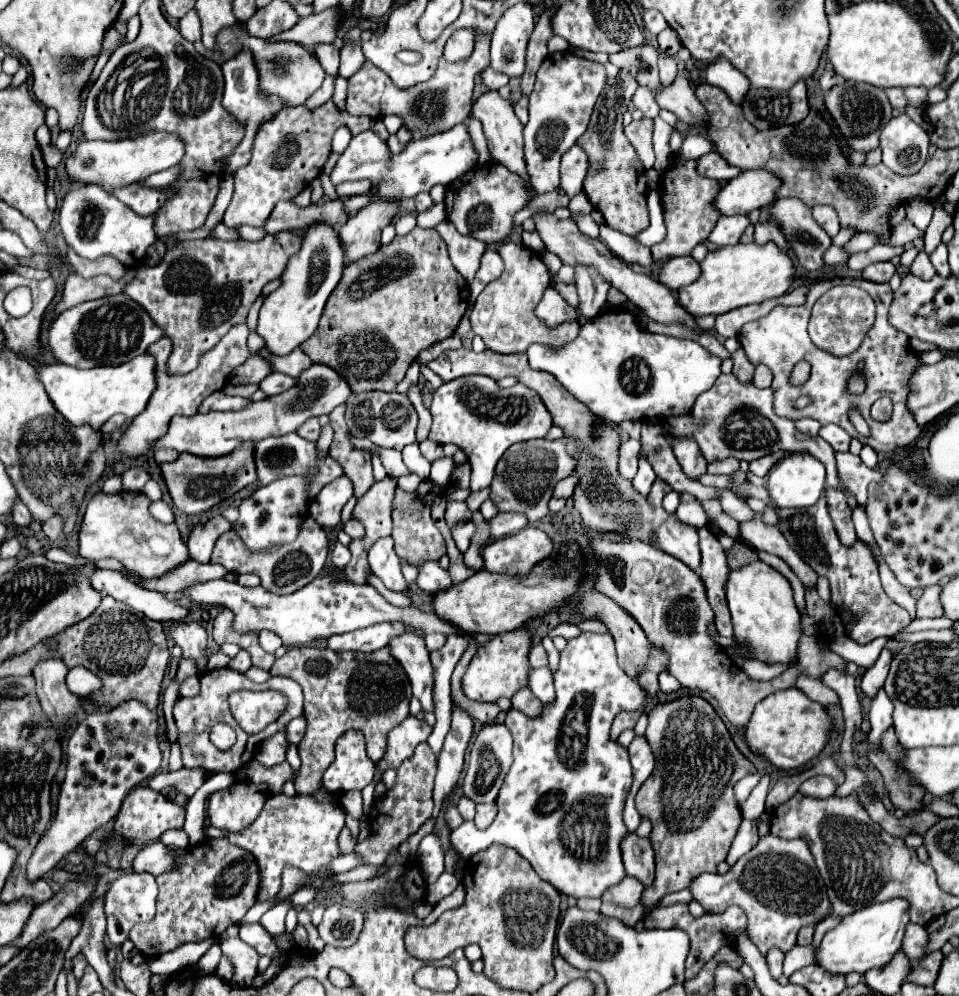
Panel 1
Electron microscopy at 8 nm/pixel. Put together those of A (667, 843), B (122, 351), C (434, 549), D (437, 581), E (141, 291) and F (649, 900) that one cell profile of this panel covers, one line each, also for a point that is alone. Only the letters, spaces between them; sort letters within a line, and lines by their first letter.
A F
B
C
D
E

